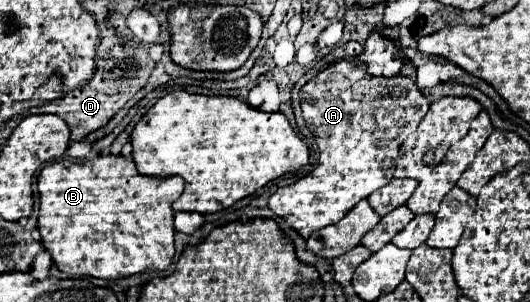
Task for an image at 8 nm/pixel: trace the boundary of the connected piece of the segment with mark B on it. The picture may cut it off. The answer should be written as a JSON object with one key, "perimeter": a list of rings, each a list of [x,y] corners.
{"perimeter":[[[98,154],[92,160],[54,160],[38,176],[38,230],[60,272],[120,280],[144,270],[166,270],[174,258],[172,202],[182,194],[180,176],[142,176],[130,158]]]}

